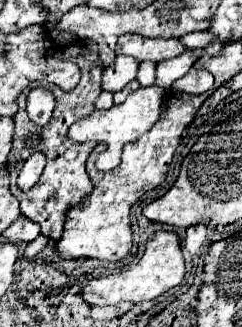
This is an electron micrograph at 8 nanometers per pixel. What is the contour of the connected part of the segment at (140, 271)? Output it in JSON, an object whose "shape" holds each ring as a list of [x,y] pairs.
{"shape":[[[156,231],[152,239],[148,239],[146,249],[142,259],[128,271],[122,271],[118,275],[108,275],[108,277],[98,277],[92,279],[86,287],[84,287],[84,299],[90,305],[116,305],[120,301],[132,301],[132,303],[142,303],[148,299],[156,299],[162,293],[166,293],[168,289],[176,287],[182,283],[184,279],[184,257],[180,251],[180,241],[178,235],[172,231]]]}

